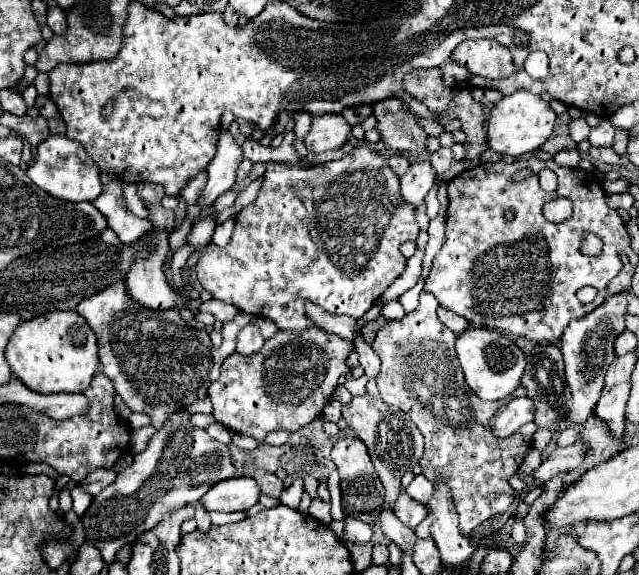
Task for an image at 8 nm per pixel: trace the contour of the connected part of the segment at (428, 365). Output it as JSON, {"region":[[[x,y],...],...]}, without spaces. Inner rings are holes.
{"region":[[[421,291],[419,307],[415,311],[403,315],[401,319],[387,321],[377,331],[377,337],[373,341],[373,349],[381,357],[381,373],[377,375],[377,387],[379,387],[381,399],[387,405],[395,405],[401,411],[405,411],[413,419],[413,423],[417,425],[421,435],[425,437],[425,455],[419,461],[419,465],[423,467],[423,475],[427,477],[427,469],[441,469],[439,473],[441,473],[443,481],[453,491],[453,503],[455,503],[455,509],[459,515],[459,531],[463,531],[465,537],[471,537],[471,533],[483,521],[487,521],[489,517],[493,517],[497,513],[509,511],[509,507],[515,499],[513,489],[509,485],[509,477],[517,473],[527,451],[531,449],[531,437],[537,431],[537,427],[533,423],[529,423],[507,439],[497,439],[491,433],[489,419],[495,413],[497,405],[503,405],[503,401],[501,403],[487,403],[487,401],[479,399],[471,391],[471,387],[465,383],[463,371],[461,371],[461,365],[459,365],[459,359],[455,353],[455,339],[457,337],[451,329],[447,329],[439,321],[437,307],[439,307],[437,299],[431,293]]]}

